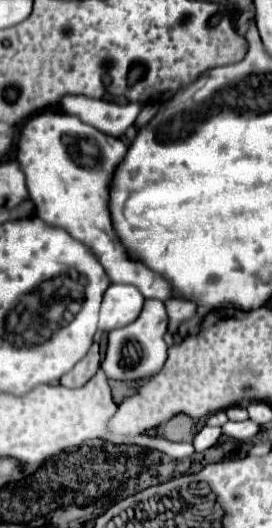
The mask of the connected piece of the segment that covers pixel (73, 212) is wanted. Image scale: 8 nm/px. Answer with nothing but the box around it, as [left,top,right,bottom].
[16,113,174,301]

